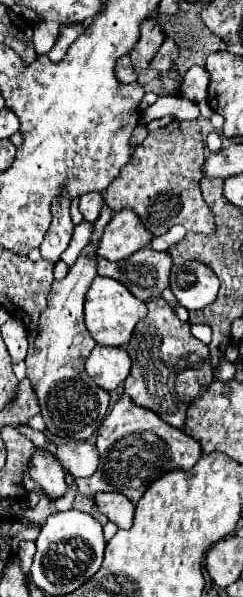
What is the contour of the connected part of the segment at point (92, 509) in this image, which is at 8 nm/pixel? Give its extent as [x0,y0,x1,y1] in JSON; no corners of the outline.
[73,496,107,524]

